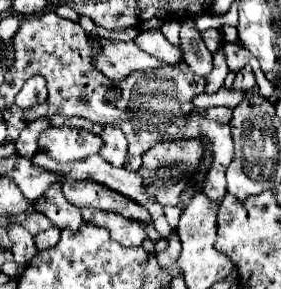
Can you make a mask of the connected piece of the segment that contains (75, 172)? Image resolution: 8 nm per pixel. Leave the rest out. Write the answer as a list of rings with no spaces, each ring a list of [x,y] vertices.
[[[37,151],[37,153],[31,157],[31,161],[33,161],[33,165],[45,165],[45,169],[53,169],[53,173],[65,173],[65,177],[61,177],[61,181],[65,181],[67,177],[73,177],[75,181],[79,181],[79,179],[91,179],[91,181],[97,181],[97,183],[101,183],[101,185],[105,185],[105,187],[109,187],[109,189],[113,189],[113,191],[119,191],[119,193],[123,193],[125,197],[141,203],[141,205],[153,215],[155,229],[157,229],[157,233],[159,233],[162,238],[168,239],[175,233],[174,229],[167,223],[165,215],[163,215],[163,205],[159,205],[157,201],[153,201],[151,195],[145,193],[143,183],[141,183],[141,177],[139,177],[135,171],[129,171],[129,169],[125,169],[125,167],[113,167],[113,165],[107,163],[101,155],[97,155],[97,157],[87,157],[85,161],[73,161],[73,165],[61,165],[59,161],[53,161],[47,153]]]

